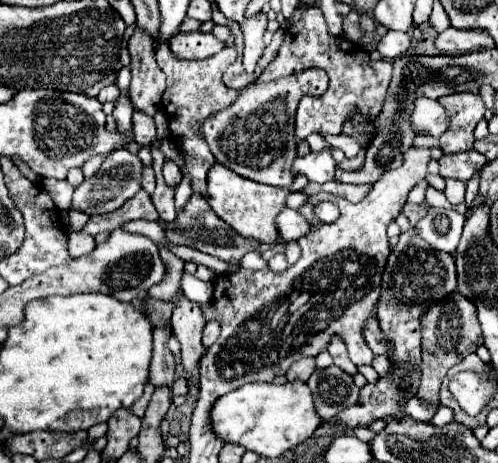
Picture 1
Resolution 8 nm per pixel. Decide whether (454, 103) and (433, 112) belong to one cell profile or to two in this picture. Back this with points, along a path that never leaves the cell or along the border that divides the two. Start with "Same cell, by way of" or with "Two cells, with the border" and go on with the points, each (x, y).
Two cells, with the border (438, 99), (440, 101), (440, 104), (444, 106), (444, 108), (447, 110), (447, 113), (451, 118), (450, 127), (439, 138)

